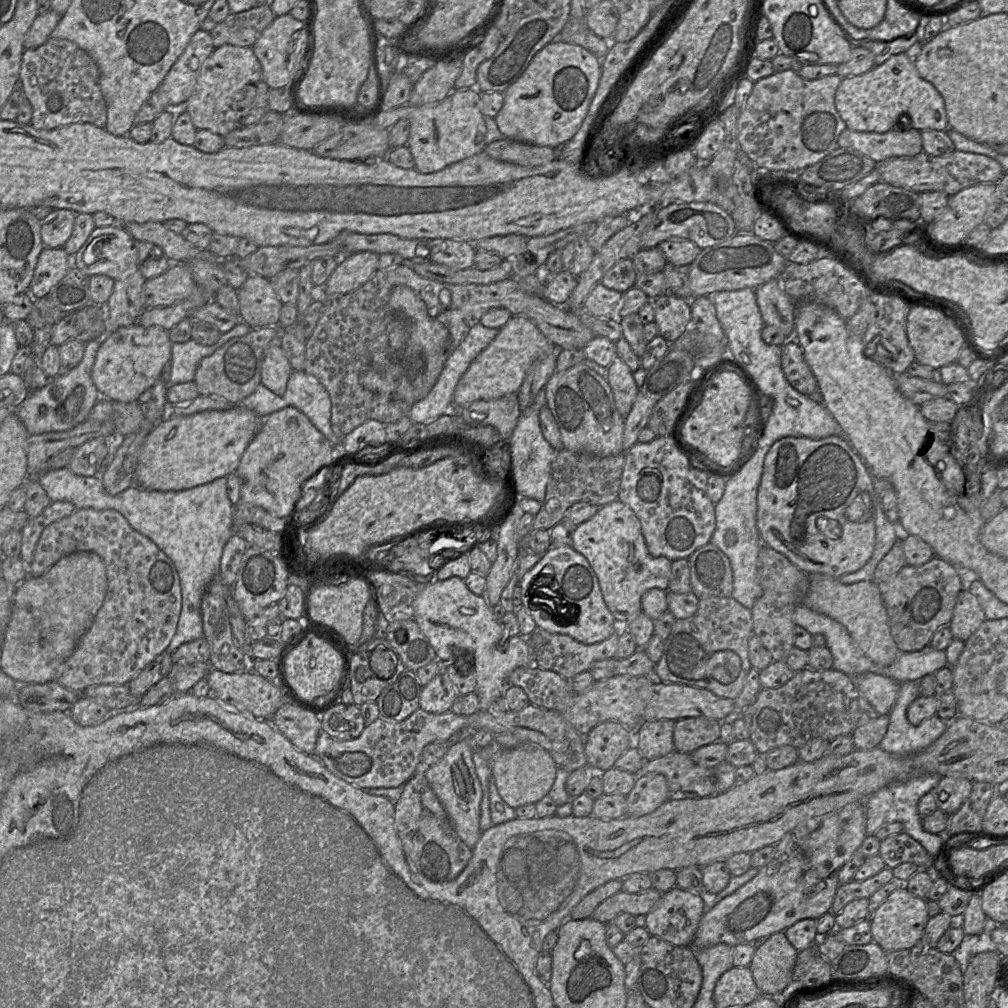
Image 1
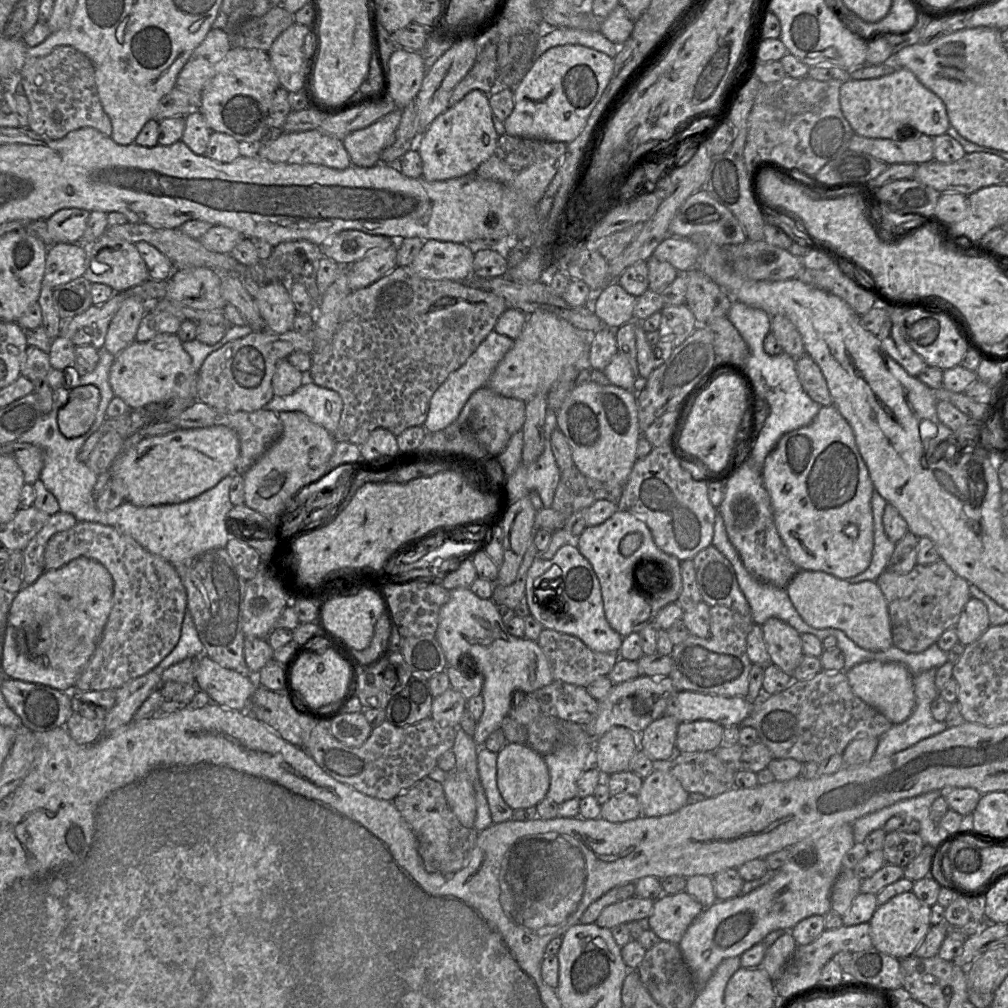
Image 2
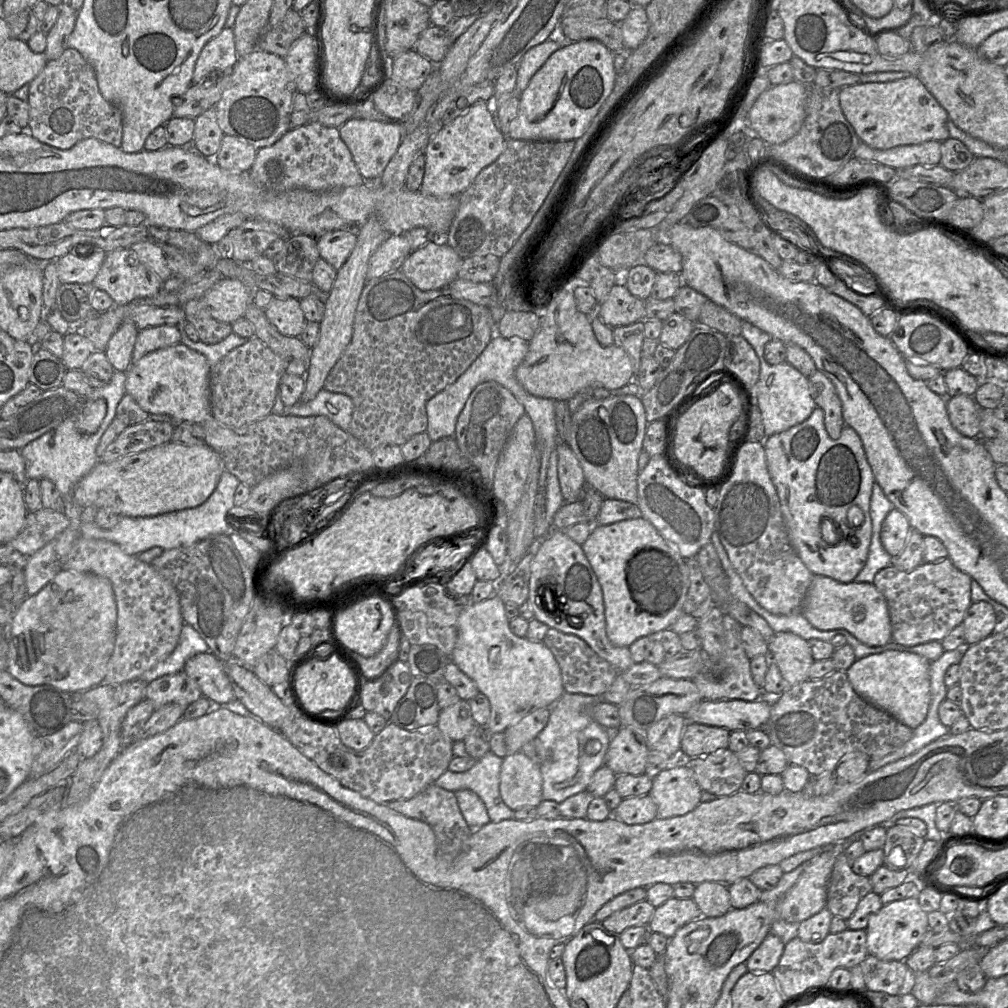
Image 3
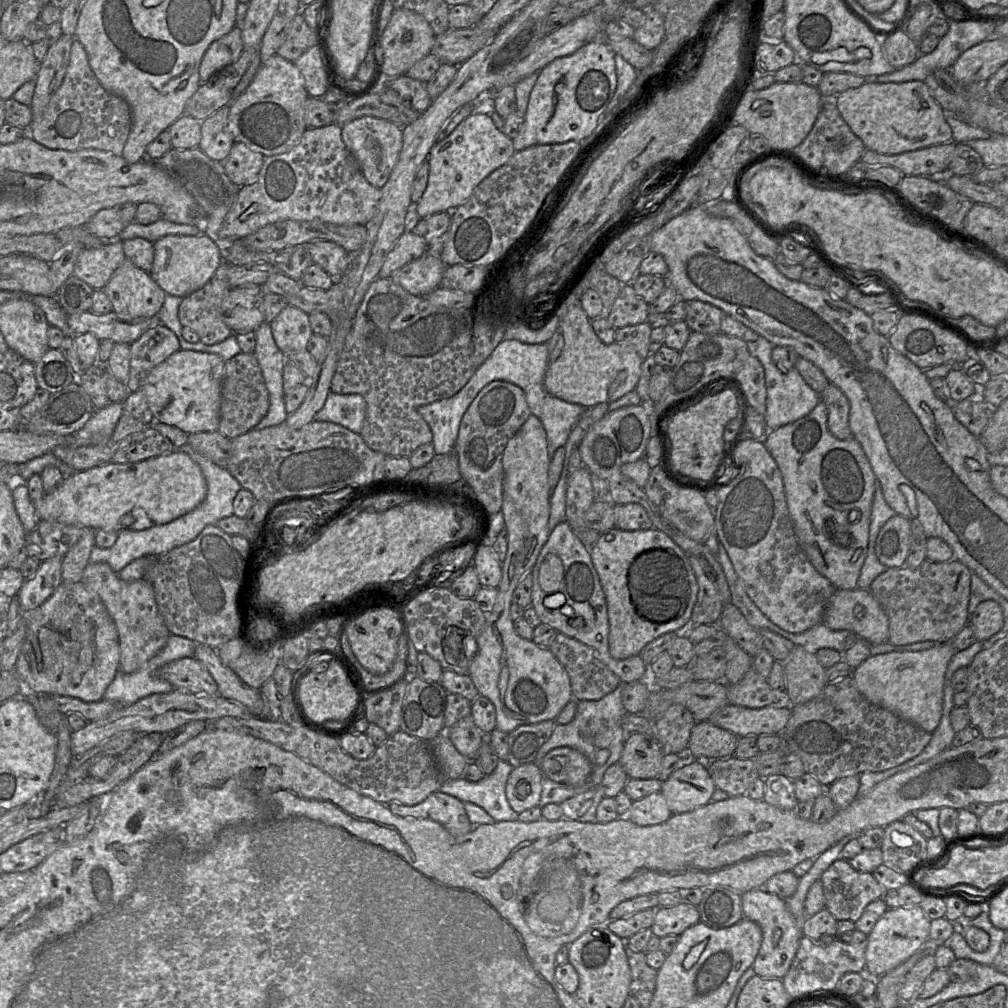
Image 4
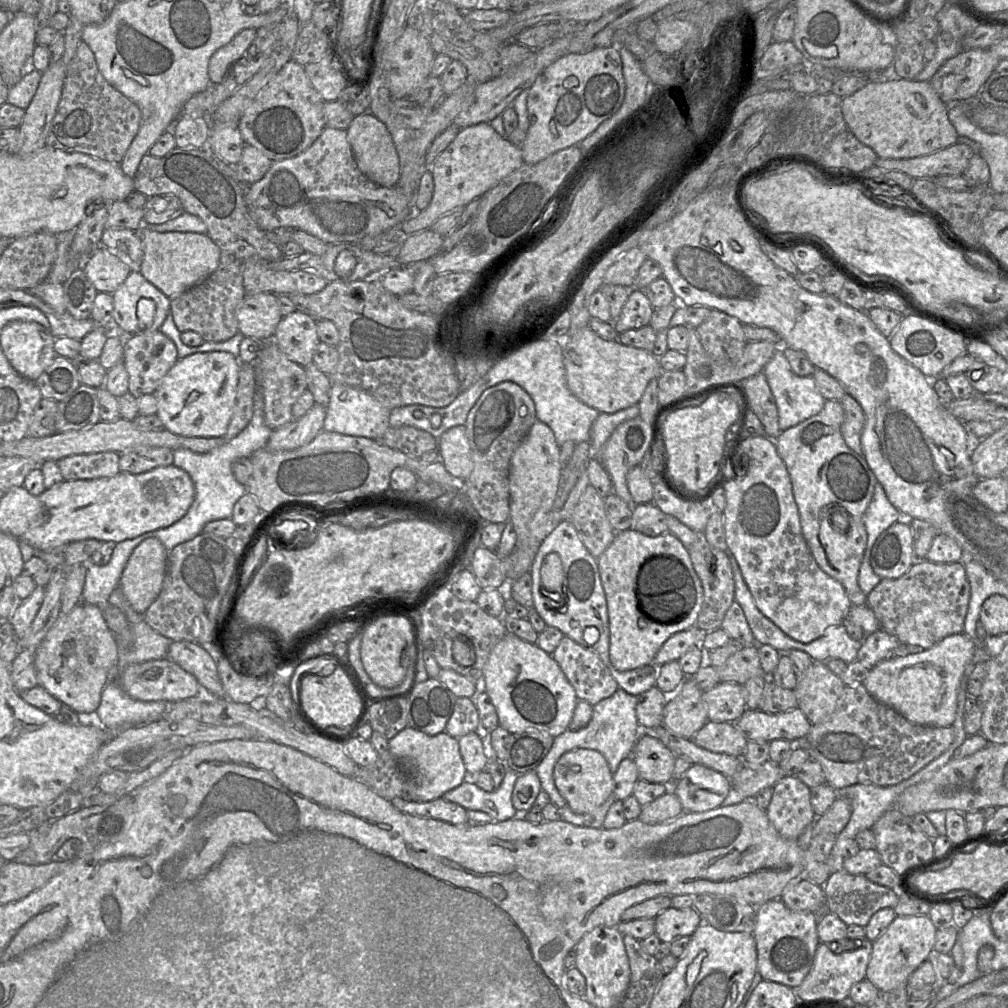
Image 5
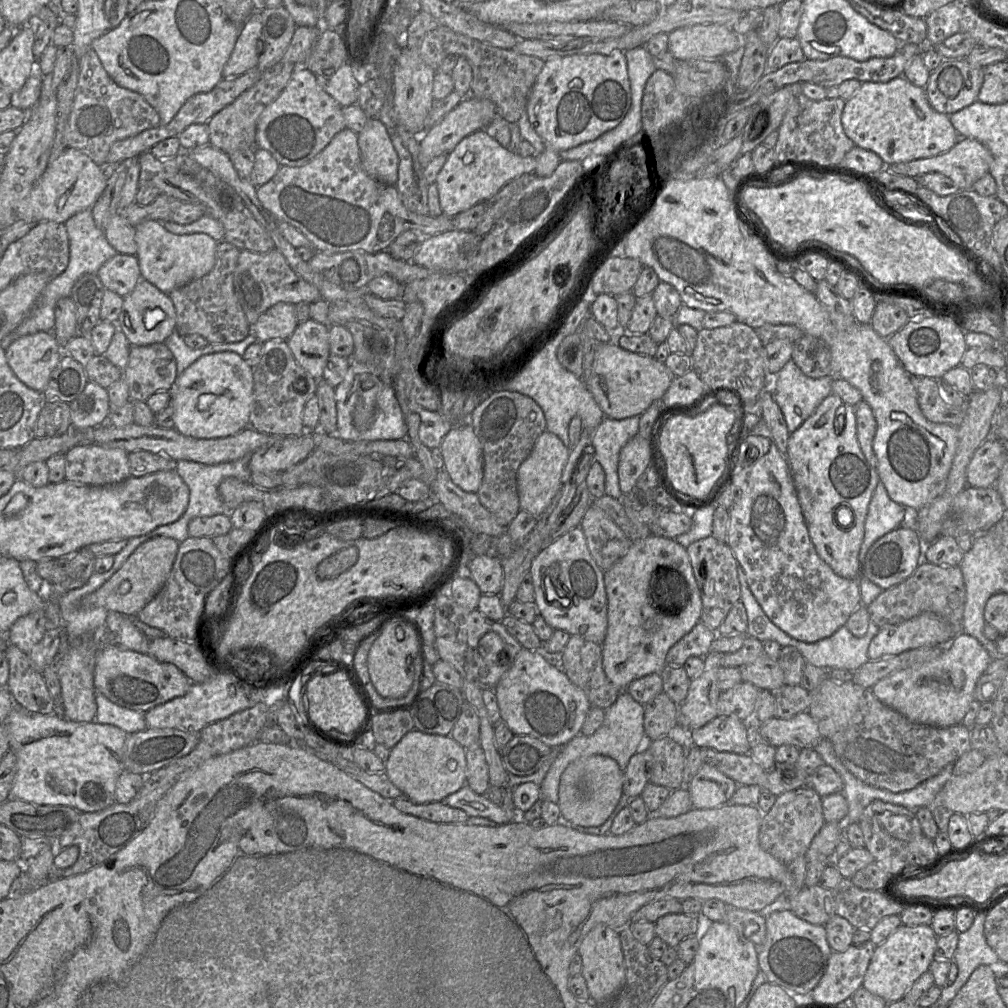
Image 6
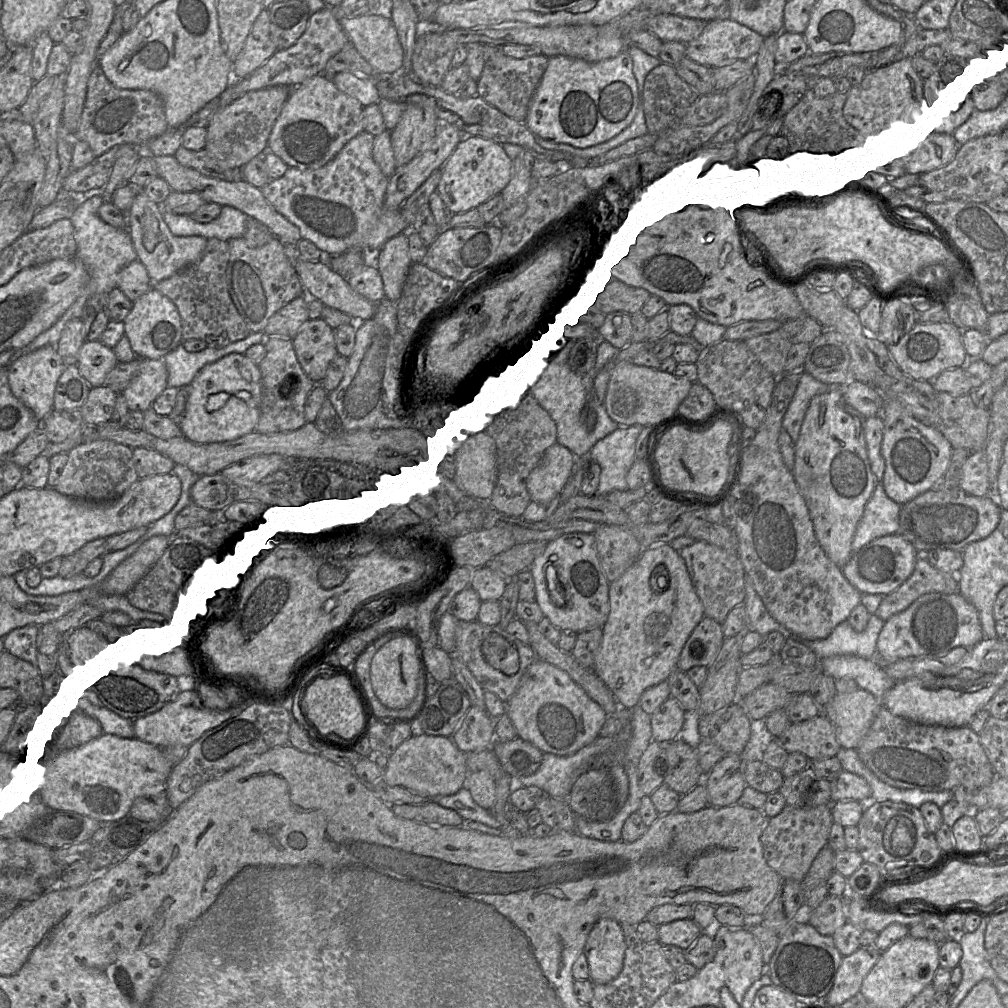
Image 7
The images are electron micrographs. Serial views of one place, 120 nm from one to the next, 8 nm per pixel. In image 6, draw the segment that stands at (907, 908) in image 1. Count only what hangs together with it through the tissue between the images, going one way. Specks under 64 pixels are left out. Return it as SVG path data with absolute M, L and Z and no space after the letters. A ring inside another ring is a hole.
M902 924L883 943L876 946L862 987L887 1003L902 999L913 983L929 970L934 960L937 939L931 925L908 927Z

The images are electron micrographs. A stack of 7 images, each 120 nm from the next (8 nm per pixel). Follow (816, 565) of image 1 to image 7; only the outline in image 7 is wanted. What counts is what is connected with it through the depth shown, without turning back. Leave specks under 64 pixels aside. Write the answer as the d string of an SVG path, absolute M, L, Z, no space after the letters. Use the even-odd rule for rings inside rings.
M842 387L812 398L795 442L795 461L792 474L809 510L816 538L826 555L839 567L843 567L853 555L852 542L877 480L871 470L864 434L865 417L850 406L844 398Z

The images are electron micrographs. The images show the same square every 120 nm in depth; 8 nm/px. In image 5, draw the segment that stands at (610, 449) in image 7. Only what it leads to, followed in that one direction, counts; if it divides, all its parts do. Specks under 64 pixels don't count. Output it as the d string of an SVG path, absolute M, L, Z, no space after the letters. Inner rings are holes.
M638 404L611 414L600 413L590 430L592 456L598 455L617 426L627 420L639 417L639 415L640 409Z

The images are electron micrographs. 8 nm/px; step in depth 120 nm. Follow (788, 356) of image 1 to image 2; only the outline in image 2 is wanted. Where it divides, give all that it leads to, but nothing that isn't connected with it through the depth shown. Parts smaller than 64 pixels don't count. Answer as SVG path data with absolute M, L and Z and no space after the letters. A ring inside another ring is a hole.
M808 354L795 360L796 373L803 390L820 406L832 405L832 398L826 380L818 367Z

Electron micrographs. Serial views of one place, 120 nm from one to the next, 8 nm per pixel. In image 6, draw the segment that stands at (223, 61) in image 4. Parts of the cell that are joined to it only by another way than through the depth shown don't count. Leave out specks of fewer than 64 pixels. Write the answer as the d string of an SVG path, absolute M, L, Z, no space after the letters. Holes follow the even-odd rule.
M254 11L240 28L240 34L229 60L223 68L223 79L235 78L256 68L263 52L261 11Z

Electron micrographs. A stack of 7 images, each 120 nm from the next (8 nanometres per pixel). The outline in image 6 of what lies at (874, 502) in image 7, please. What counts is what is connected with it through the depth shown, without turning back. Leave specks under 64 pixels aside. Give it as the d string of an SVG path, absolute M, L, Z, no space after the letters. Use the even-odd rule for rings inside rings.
M879 481L869 503L865 520L864 539L859 551L861 569L870 547L882 536L900 527L904 515L905 507L894 502L884 484Z

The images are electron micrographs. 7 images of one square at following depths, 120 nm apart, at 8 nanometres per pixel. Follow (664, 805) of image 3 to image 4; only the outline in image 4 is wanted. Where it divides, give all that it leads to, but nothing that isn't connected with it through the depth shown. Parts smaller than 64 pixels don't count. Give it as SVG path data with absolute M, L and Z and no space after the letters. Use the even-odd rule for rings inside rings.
M685 759L665 781L660 793L673 814L691 812L711 801L716 787L701 760Z

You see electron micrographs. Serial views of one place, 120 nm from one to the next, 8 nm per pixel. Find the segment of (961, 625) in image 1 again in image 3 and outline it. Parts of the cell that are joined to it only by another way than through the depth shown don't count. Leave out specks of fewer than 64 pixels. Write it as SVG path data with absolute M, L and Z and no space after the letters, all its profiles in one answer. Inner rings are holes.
M980 601L971 603L962 622L965 643L975 645L990 636L996 624L996 614L992 605Z

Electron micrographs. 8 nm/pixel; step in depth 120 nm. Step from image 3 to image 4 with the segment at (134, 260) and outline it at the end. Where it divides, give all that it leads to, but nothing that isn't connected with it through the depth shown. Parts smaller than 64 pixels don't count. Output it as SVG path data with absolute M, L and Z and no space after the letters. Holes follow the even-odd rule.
M126 257L102 290L111 303L112 311L125 321L158 315L166 296L166 292L151 278L149 272L139 269Z

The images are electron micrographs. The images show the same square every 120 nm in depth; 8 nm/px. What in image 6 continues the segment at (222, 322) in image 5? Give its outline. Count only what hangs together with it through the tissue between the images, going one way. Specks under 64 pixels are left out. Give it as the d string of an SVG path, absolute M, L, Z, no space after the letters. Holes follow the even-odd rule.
M226 241L216 247L215 265L206 275L194 279L168 293L176 310L176 329L185 337L197 334L209 343L234 343L250 333L250 324L234 291L234 271L240 250Z

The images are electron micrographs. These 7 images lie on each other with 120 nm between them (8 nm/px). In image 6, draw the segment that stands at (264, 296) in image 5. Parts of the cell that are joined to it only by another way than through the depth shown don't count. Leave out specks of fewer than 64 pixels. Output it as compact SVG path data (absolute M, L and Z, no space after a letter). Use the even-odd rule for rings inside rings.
M278 302L260 315L257 322L250 325L251 333L258 342L287 340L299 324L295 305Z

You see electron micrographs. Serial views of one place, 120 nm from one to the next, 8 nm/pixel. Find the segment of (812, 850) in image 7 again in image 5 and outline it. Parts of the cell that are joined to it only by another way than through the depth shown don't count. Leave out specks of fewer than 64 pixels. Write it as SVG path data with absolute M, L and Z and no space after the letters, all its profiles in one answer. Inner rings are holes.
M783 776L773 787L767 816L777 832L784 838L797 840L804 829L813 824L816 814L811 805L811 789L796 776Z

